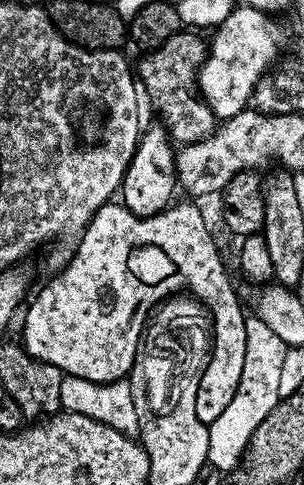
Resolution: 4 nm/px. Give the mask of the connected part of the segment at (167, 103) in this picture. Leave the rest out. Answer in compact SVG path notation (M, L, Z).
M196 31L193 32L176 32L171 38L167 38L167 42L163 42L163 46L146 51L142 55L145 57L142 58L141 65L137 64L135 68L144 95L149 95L150 102L165 119L163 127L169 133L170 141L181 146L212 136L215 127L214 114L202 98L201 88L197 84L197 74L207 55L207 44L204 39L201 41L196 36Z

